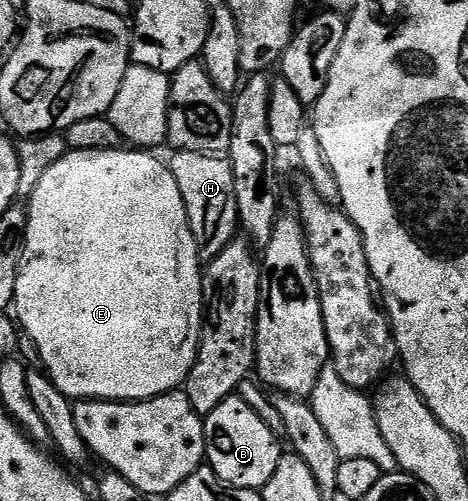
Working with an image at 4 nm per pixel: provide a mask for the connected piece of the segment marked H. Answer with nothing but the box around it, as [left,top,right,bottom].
[170,152,238,261]

